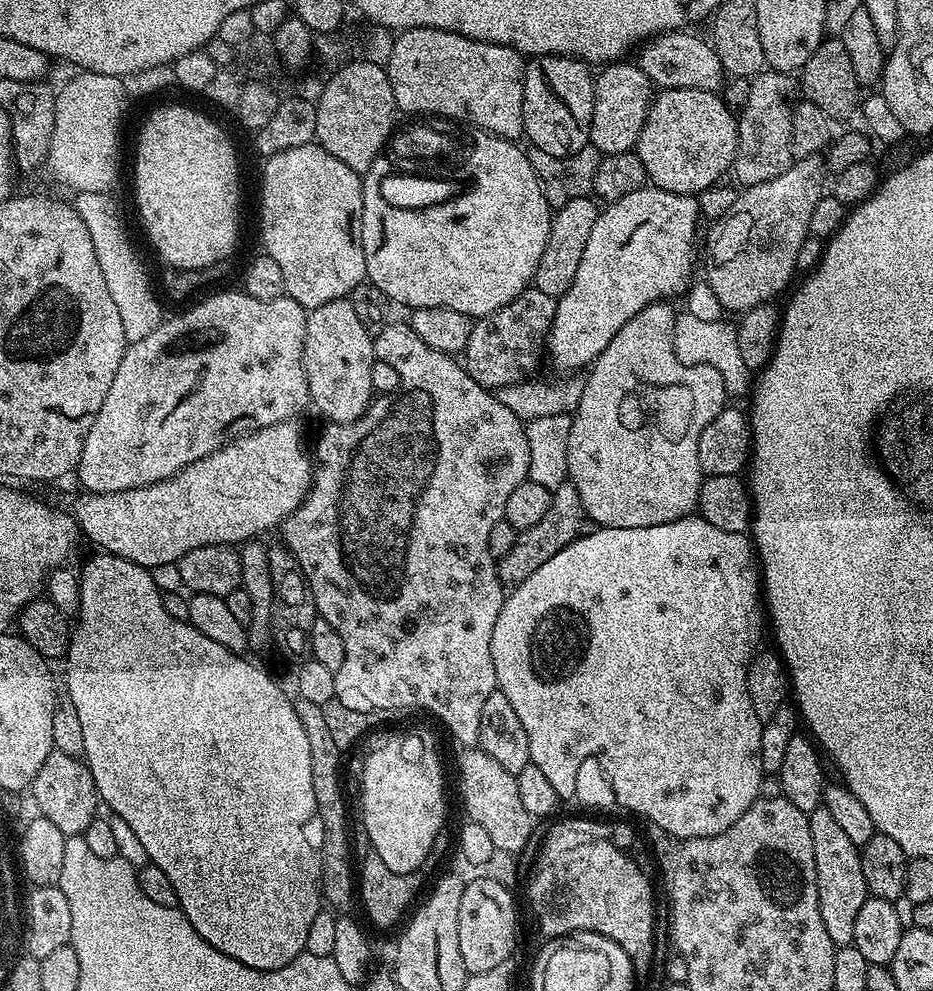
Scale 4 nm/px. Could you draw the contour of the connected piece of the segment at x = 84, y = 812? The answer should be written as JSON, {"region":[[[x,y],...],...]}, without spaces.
{"region":[[[53,750],[46,762],[42,762],[42,770],[38,770],[30,785],[32,800],[36,803],[35,811],[54,822],[54,826],[58,826],[65,837],[87,833],[88,823],[96,812],[96,804],[98,805],[96,783],[92,781],[87,763],[77,760],[60,750]]]}

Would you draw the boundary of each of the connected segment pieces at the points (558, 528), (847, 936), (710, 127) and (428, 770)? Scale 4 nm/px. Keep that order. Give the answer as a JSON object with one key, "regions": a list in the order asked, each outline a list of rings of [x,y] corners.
{"regions":[[[[562,483],[552,490],[550,506],[546,509],[546,515],[534,526],[516,532],[514,536],[516,541],[509,546],[508,553],[504,557],[502,555],[499,557],[496,573],[500,576],[500,583],[504,585],[505,589],[511,590],[522,582],[526,582],[526,578],[530,578],[530,574],[534,574],[534,570],[540,569],[549,558],[554,558],[554,554],[558,554],[558,550],[562,550],[562,546],[570,546],[570,542],[574,542],[577,536],[581,535],[580,523],[585,523],[585,520],[582,500],[578,498],[578,490],[572,483]]],[[[823,806],[812,811],[808,817],[810,822],[810,838],[814,838],[814,866],[816,867],[816,885],[818,886],[818,910],[822,914],[822,922],[826,925],[826,934],[836,945],[851,945],[854,938],[854,921],[858,918],[858,910],[862,910],[862,902],[870,898],[866,878],[862,878],[862,862],[860,848],[846,838],[846,834],[834,822],[830,810]]],[[[665,88],[657,91],[648,105],[646,120],[638,134],[635,154],[646,168],[648,184],[674,194],[696,196],[707,190],[711,184],[720,180],[723,172],[731,169],[738,146],[738,123],[734,112],[724,105],[723,95],[706,90],[682,90],[681,88]]],[[[408,732],[405,736],[396,736],[393,740],[388,740],[385,744],[380,744],[369,755],[365,755],[364,769],[358,775],[360,781],[360,816],[364,819],[364,832],[368,835],[371,851],[378,854],[379,858],[394,871],[395,874],[409,875],[411,872],[423,869],[427,855],[430,854],[431,847],[434,846],[435,838],[439,832],[446,828],[444,823],[444,768],[440,765],[440,756],[436,753],[436,748],[432,744],[427,744],[420,736]]]]}

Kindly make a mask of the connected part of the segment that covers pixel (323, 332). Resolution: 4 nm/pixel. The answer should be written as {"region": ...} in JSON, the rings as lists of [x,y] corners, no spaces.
{"region":[[[347,298],[326,302],[326,306],[318,306],[308,312],[304,339],[304,373],[311,407],[313,409],[316,407],[325,416],[323,418],[325,421],[334,424],[352,424],[367,410],[374,399],[370,370],[376,359],[373,333],[362,326]]]}

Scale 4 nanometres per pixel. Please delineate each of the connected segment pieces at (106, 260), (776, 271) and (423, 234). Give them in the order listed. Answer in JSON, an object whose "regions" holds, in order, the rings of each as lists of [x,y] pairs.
{"regions":[[[[78,192],[74,196],[74,207],[82,222],[86,222],[86,230],[90,230],[94,254],[98,258],[102,278],[106,278],[106,290],[110,290],[110,298],[114,298],[114,306],[118,306],[118,318],[122,320],[125,341],[131,342],[146,338],[150,330],[160,325],[162,313],[156,301],[156,292],[144,273],[144,264],[124,229],[120,208],[110,197],[108,192]]],[[[819,155],[808,156],[792,163],[785,172],[778,174],[778,178],[744,188],[741,196],[725,210],[720,225],[708,236],[708,249],[702,252],[703,275],[725,313],[741,314],[759,304],[775,301],[775,296],[791,282],[796,272],[796,263],[800,260],[800,251],[804,248],[804,239],[810,236],[810,214],[825,192],[825,161]]],[[[456,126],[451,131],[454,142],[442,146],[446,150],[446,158],[444,154],[438,154],[438,162],[434,162],[432,170],[418,170],[426,176],[428,182],[450,182],[452,194],[448,196],[448,200],[438,200],[424,206],[396,206],[392,202],[382,202],[378,198],[378,190],[374,186],[376,182],[364,182],[364,209],[360,219],[360,237],[366,258],[366,280],[367,283],[378,286],[378,290],[382,290],[382,294],[386,294],[389,301],[396,303],[397,300],[400,304],[408,304],[409,309],[449,308],[467,316],[479,318],[486,314],[494,314],[494,310],[506,306],[506,302],[514,302],[514,298],[518,298],[518,294],[522,294],[525,288],[535,281],[538,258],[542,258],[542,250],[546,250],[546,238],[550,234],[552,212],[544,197],[540,180],[536,177],[536,171],[530,166],[528,153],[523,147],[519,148],[521,146],[519,143],[504,140],[501,136],[495,136],[482,131],[481,128],[471,126]]]]}

